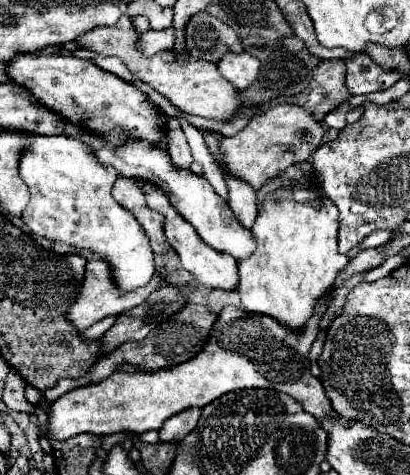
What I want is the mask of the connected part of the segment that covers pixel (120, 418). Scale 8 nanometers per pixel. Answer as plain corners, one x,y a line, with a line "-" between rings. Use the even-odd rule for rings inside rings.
224,307
218,315
214,331
206,343
206,349
200,351
192,361
184,365
154,371
154,373
112,373
108,379
100,383
92,383
86,387
76,387
54,401
50,407
48,433
50,437
64,441
80,433
94,435
112,435
120,431
144,433
148,429
160,429
162,423
188,409
202,407
216,397
236,391
236,389
276,389
294,397
310,415
318,421
326,417
336,417
320,381
310,375
308,353
318,335
318,317
300,333
300,337
292,337
284,325
276,325
270,317
248,313
236,307
-
220,327
230,327
230,333
222,333

